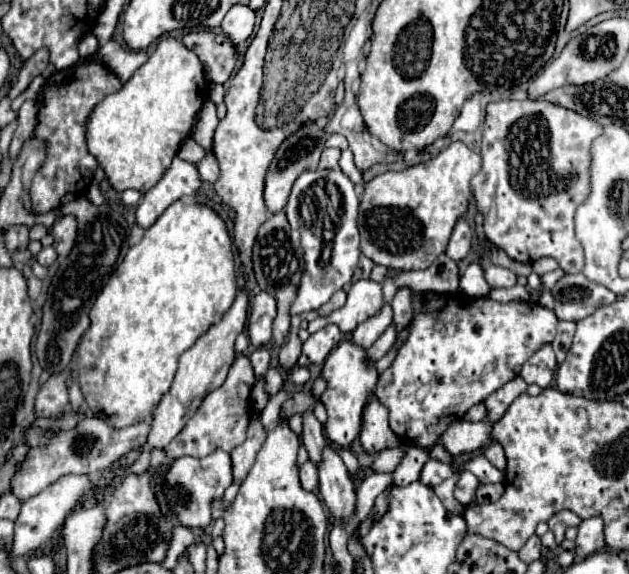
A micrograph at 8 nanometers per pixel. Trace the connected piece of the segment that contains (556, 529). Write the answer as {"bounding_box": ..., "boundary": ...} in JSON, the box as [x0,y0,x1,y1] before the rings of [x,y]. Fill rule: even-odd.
{"bounding_box":[548,510,582,545],"boundary":[[[562,510],[556,513],[557,515],[553,515],[548,520],[548,526],[551,531],[553,531],[555,535],[555,541],[557,545],[561,545],[561,541],[565,538],[565,530],[568,526],[580,525],[582,519],[579,518],[571,511]],[[571,519],[574,521],[571,522]]]}

